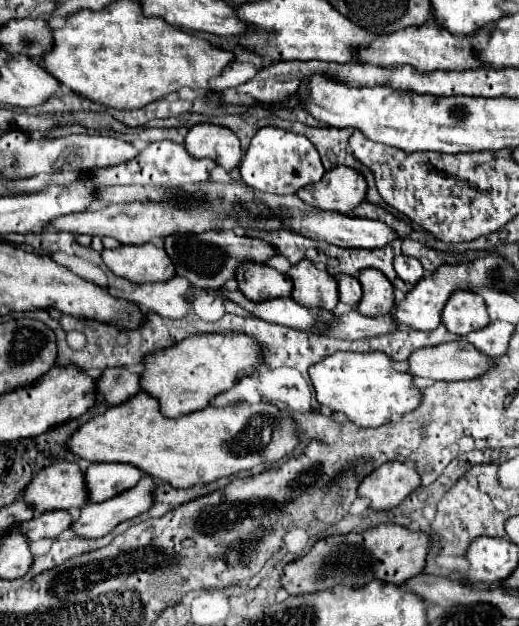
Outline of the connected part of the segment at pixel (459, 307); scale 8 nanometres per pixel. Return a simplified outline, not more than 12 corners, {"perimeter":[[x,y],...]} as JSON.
{"perimeter":[[453,291],[441,321],[465,337],[491,323],[479,293]]}

